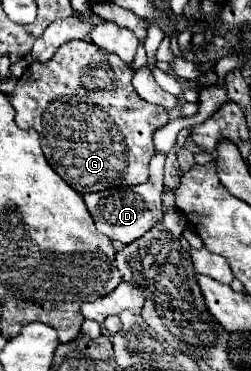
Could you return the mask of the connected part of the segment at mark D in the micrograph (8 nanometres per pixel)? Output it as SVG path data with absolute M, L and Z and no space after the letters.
M155 154L149 164L149 182L131 186L131 188L113 188L111 194L105 192L91 192L85 194L83 200L87 204L87 210L95 222L95 228L109 236L111 240L119 240L123 244L133 242L135 238L143 236L149 228L153 228L157 222L163 220L163 206L161 206L161 194L163 192L165 156Z

